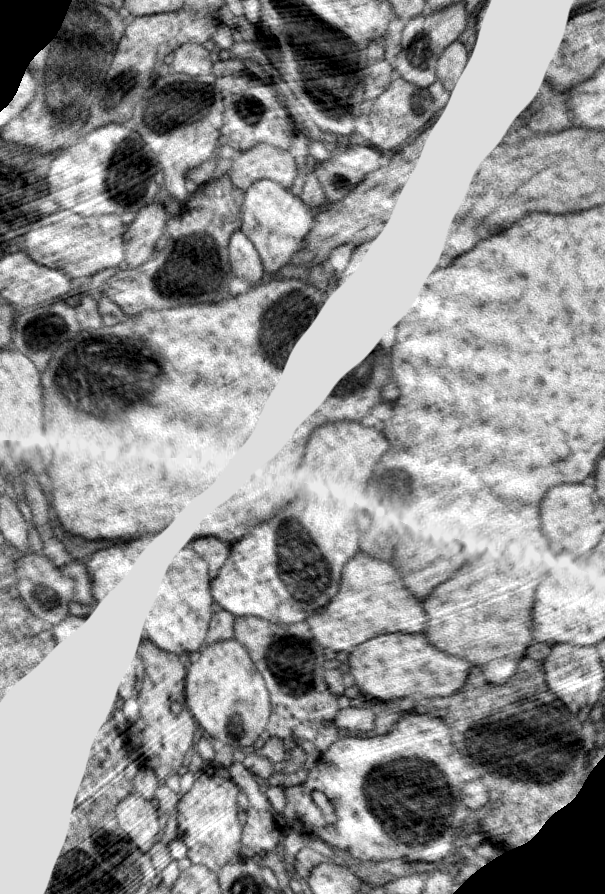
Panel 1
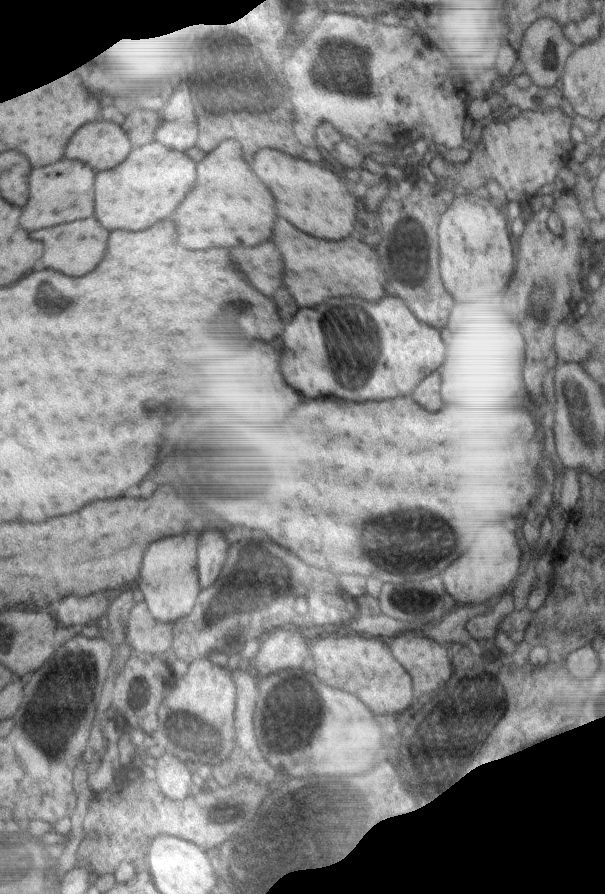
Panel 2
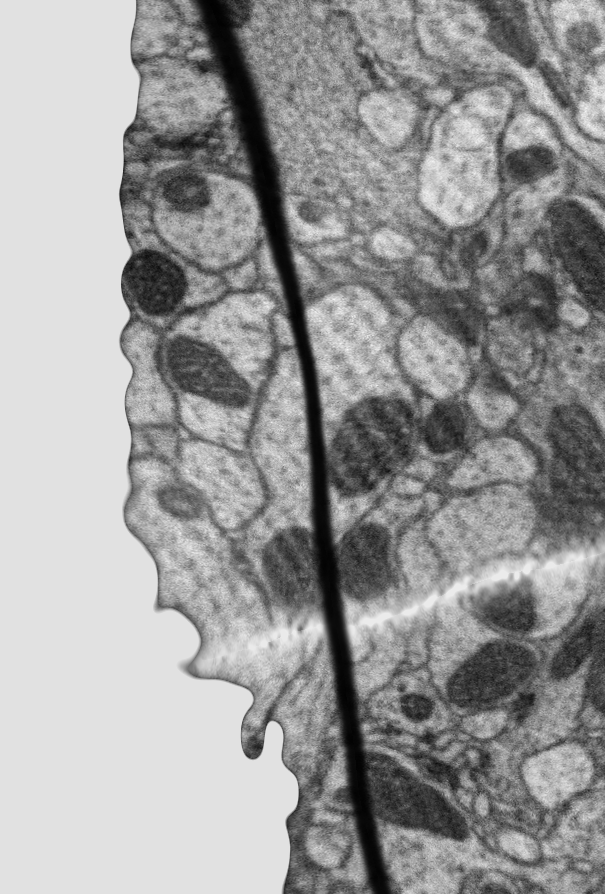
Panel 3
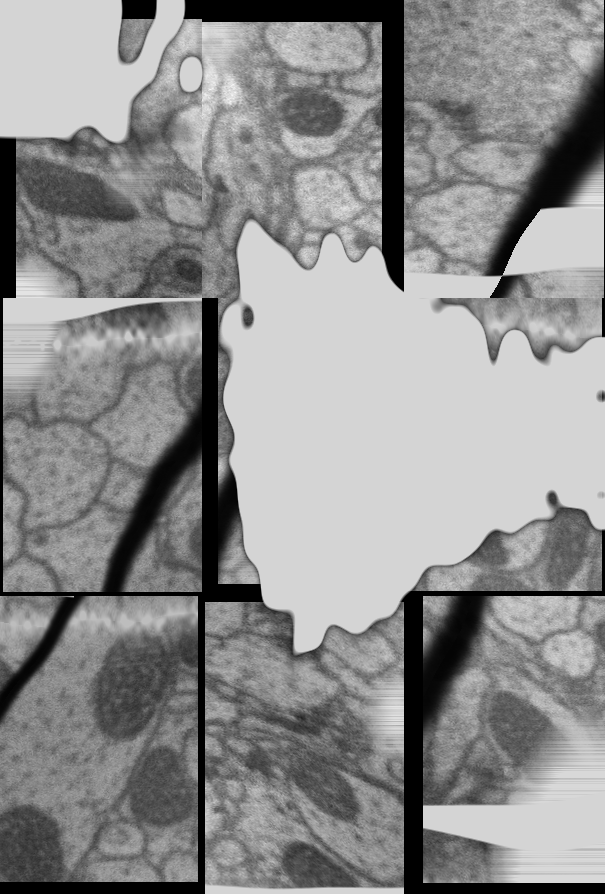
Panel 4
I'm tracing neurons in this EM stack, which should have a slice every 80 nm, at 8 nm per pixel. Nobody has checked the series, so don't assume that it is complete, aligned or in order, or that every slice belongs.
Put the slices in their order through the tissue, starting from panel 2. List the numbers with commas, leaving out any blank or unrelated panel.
2, 1, 3, 4

